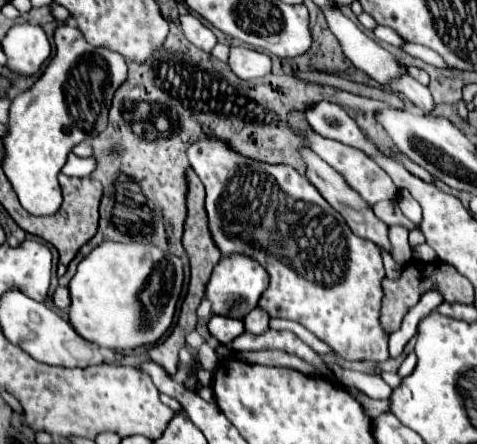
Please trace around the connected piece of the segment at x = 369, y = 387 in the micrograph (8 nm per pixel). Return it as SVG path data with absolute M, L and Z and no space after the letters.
M326 363L326 365L332 369L332 373L340 381L344 381L350 387L356 387L358 391L362 391L364 395L368 395L372 399L390 397L390 393L392 393L392 389L386 387L386 383L382 383L382 377L376 373L360 373L360 371L352 371L352 369L342 369L336 363Z

